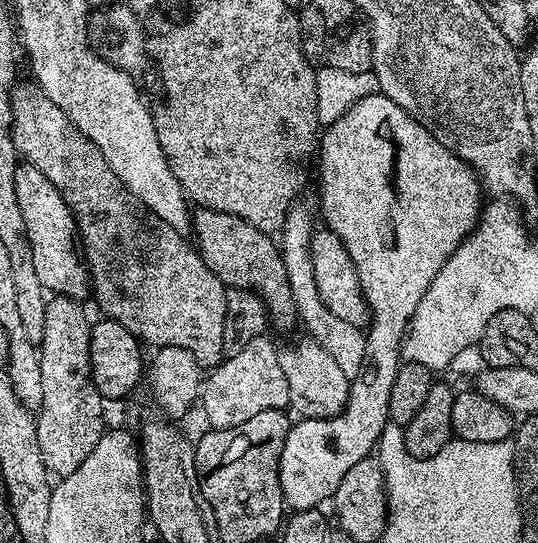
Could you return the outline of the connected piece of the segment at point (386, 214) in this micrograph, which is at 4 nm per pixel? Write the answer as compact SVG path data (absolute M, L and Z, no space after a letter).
M382 94L361 98L361 102L357 102L349 110L345 110L345 114L341 114L341 118L337 118L337 122L326 125L317 144L317 168L318 164L319 204L323 207L323 220L327 223L324 225L326 231L337 234L337 238L341 238L341 242L357 270L357 278L361 282L361 294L369 309L369 323L365 328L365 358L361 362L361 370L351 380L349 398L343 411L338 416L300 419L298 422L292 423L289 434L285 438L285 446L281 450L279 459L279 485L283 491L284 505L295 512L319 508L326 500L328 503L334 497L337 486L341 486L341 478L345 478L345 474L349 474L349 470L353 470L353 466L357 466L357 462L366 460L372 455L373 449L378 445L379 435L382 434L389 422L389 394L393 391L393 378L397 378L397 370L401 363L400 348L408 324L413 318L414 311L417 310L418 303L421 302L422 295L426 293L438 271L445 266L446 260L454 254L459 244L474 232L481 211L481 201L479 202L481 181L475 175L475 171L461 158L457 158L457 154L453 154L445 146L441 146L441 142L434 140L425 130L425 126L417 123L404 108L397 106L397 102L393 102Z

